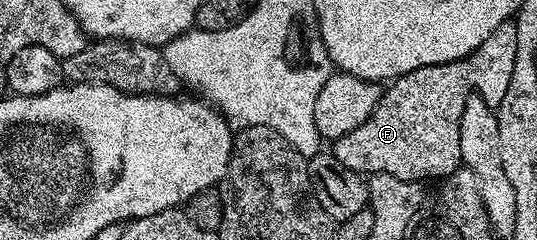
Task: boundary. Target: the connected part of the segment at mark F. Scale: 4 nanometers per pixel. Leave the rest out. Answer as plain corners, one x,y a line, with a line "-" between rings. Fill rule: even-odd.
460,62
417,67
417,71
396,77
382,90
373,115
369,115
361,127
356,127
354,131
349,131
349,135
341,135
334,141
335,158
345,163
349,171
360,175
384,173
402,181
420,183
431,179
427,177
450,177
461,165
461,111
465,111
465,103
472,93
472,88
466,83
466,71

